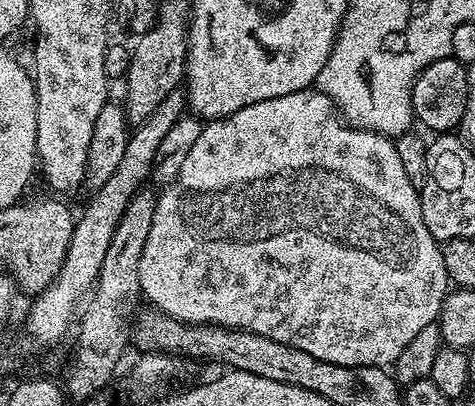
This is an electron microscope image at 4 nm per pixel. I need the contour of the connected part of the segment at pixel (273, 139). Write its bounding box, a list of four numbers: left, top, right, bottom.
[140,88,452,367]

